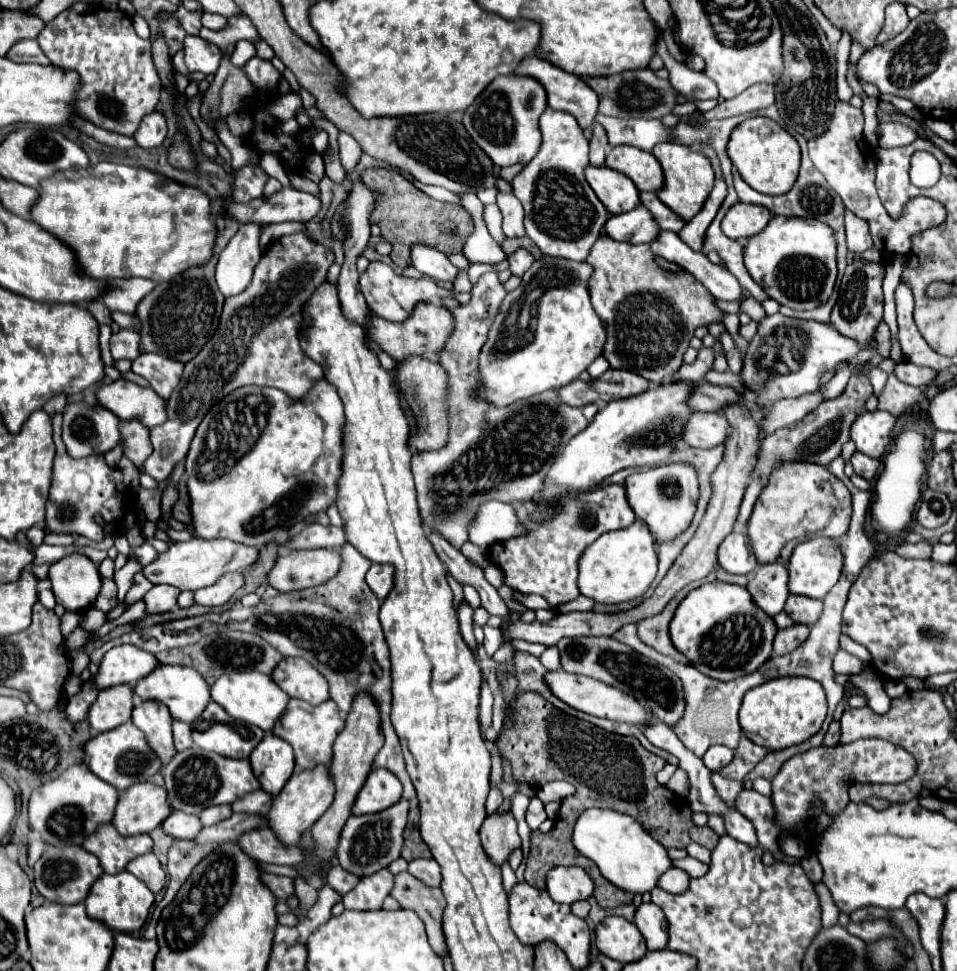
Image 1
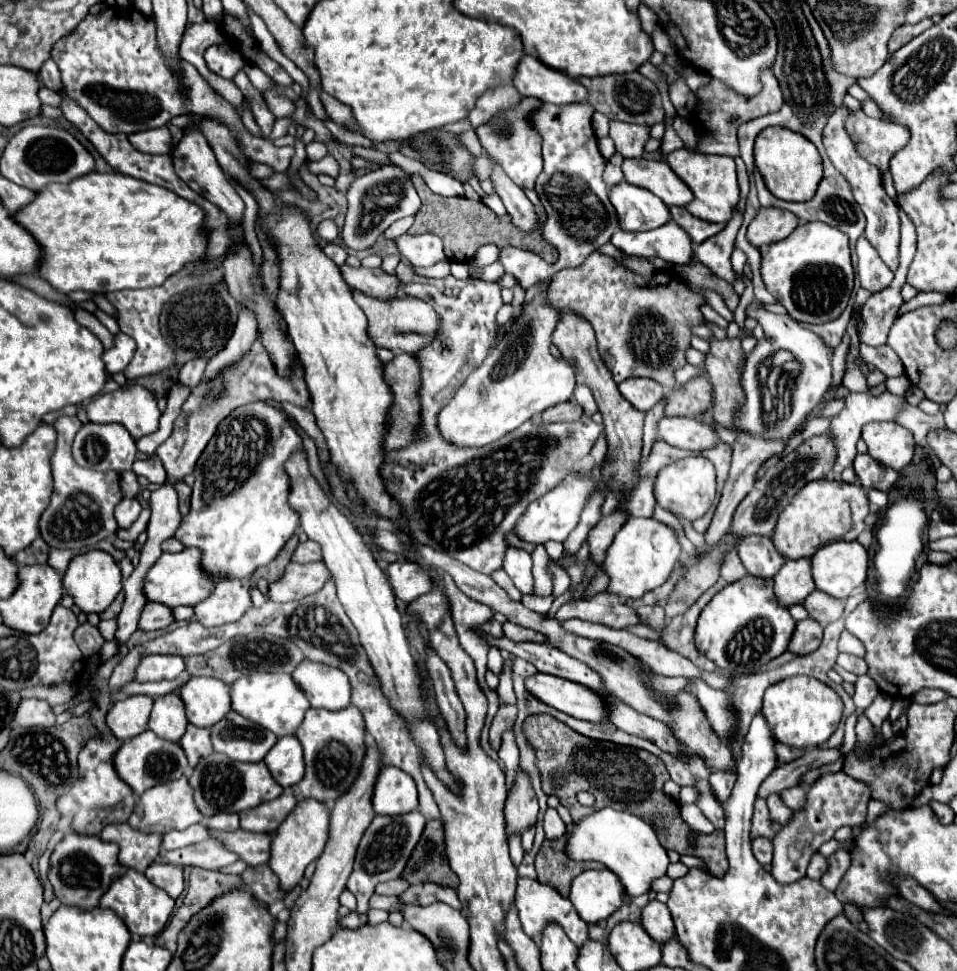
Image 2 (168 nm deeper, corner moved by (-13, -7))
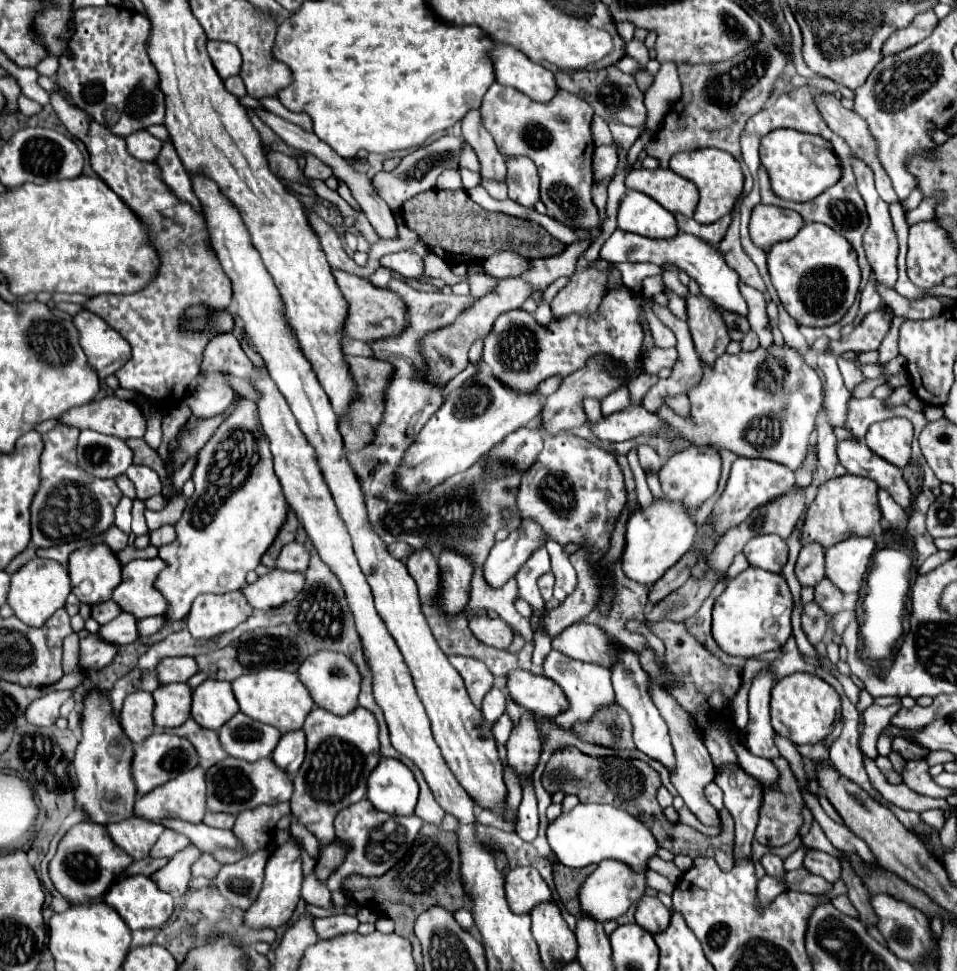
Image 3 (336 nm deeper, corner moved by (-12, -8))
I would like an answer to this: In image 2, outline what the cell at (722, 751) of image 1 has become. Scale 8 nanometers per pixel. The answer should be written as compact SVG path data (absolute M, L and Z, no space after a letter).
M728 769L728 771L714 771L714 773L710 775L712 791L714 791L716 799L722 801L722 803L724 803L724 799L730 797L734 783L736 783L736 771L734 771L734 769Z

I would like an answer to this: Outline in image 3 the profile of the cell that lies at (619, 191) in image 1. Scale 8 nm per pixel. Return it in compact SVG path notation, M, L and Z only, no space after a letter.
M627 190L621 198L617 224L625 232L635 232L647 238L673 238L679 234L675 216L635 190Z

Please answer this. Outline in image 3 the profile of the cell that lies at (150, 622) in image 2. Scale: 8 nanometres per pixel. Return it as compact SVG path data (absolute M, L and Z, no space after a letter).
M119 614L115 620L103 624L97 632L105 642L111 644L131 644L137 640L137 620L131 618L131 614Z

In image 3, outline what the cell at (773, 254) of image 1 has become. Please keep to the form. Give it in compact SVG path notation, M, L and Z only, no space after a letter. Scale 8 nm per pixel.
M805 224L791 240L777 242L767 254L771 282L785 310L803 326L831 326L855 302L861 282L857 252L825 224Z

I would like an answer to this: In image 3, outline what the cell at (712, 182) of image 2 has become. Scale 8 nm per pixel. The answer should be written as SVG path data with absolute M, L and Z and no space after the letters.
M717 148L677 152L671 158L669 168L675 174L679 174L679 176L697 184L701 200L699 200L699 206L695 210L695 220L701 222L701 224L711 224L711 222L723 218L725 214L729 214L733 210L737 198L743 192L743 172L741 172L739 162L731 154L727 154L723 150L717 150Z

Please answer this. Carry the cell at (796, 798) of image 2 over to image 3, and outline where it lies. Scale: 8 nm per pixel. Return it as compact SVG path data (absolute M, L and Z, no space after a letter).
M814 820L809 833L802 837L803 844L815 848L826 853L829 853L833 856L840 856L840 852L836 849L831 842L825 836L821 826L819 826L818 822Z

